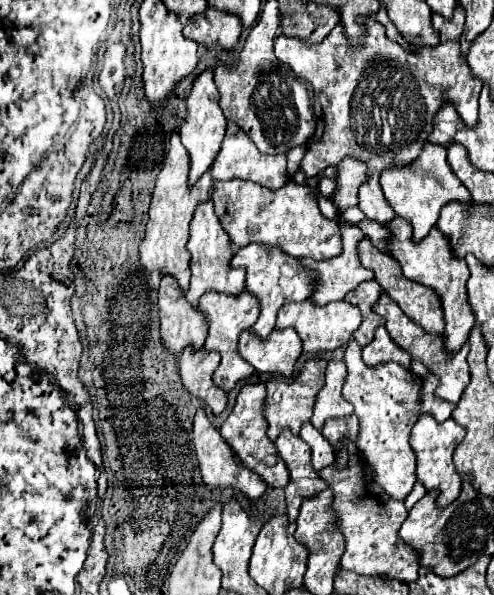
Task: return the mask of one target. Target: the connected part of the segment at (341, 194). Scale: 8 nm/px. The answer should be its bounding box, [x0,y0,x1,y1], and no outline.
[331,158,369,214]

